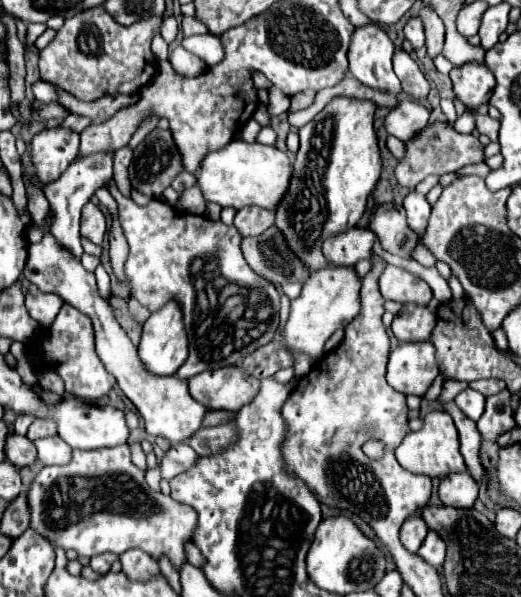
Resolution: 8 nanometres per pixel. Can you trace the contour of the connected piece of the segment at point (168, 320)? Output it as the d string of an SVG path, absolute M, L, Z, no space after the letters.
M168 304L166 308L160 308L146 320L146 324L142 328L142 340L138 344L138 356L144 364L144 368L154 376L172 376L172 374L176 374L180 364L184 364L184 360L188 356L188 340L186 340L182 312L180 312L178 304Z

